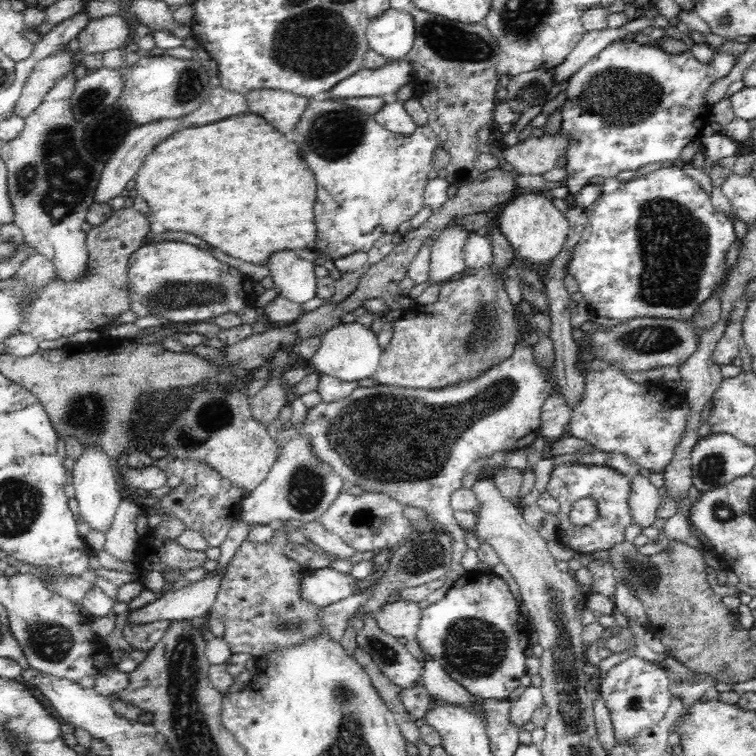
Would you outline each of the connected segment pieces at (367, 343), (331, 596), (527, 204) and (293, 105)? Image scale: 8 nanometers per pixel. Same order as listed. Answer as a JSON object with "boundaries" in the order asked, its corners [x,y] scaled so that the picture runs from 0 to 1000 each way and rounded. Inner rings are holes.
{"boundaries":[[[[471,425],[450,426],[429,438],[429,442],[425,443],[423,460],[411,476],[421,492],[455,505],[468,505],[480,500],[492,500],[495,491],[501,484],[507,466],[493,435]]],[[[438,749],[407,757],[396,775],[397,792],[419,803],[455,794],[468,782],[474,782],[471,765]]],[[[696,254],[693,259],[672,263],[661,275],[660,302],[667,313],[683,331],[685,343],[692,343],[696,352],[728,351],[733,341],[743,333],[753,308],[747,280],[741,280],[730,270],[730,259]]],[[[336,118],[327,127],[328,148],[349,155],[368,175],[378,177],[393,165],[409,131],[376,119]]]]}

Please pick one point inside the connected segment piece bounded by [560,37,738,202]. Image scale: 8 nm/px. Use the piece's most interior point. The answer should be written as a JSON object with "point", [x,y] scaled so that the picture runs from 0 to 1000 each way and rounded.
{"point":[833,139]}

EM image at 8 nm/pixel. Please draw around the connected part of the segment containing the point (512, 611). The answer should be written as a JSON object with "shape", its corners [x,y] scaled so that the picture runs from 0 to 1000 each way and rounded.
{"shape":[[[631,753],[618,755],[595,775],[585,794],[581,792],[577,799],[569,799],[557,808],[550,837],[557,860],[570,868],[570,873],[578,876],[587,890],[614,909],[620,918],[635,925],[672,926],[675,918],[688,906],[688,897],[697,892],[693,862],[702,854],[698,849],[702,833],[669,769],[652,757]]]}

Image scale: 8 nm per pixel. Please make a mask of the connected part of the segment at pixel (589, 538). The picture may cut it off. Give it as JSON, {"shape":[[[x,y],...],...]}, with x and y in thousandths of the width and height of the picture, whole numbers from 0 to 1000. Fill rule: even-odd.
{"shape":[[[734,606],[733,622],[728,624],[722,651],[738,665],[741,687],[738,714],[763,731],[784,731],[791,728],[807,728],[815,718],[825,716],[825,701],[837,692],[832,656],[835,634],[802,615],[767,615]],[[783,657],[791,668],[791,685],[778,696],[762,696],[753,687],[753,675],[761,661]]]}

